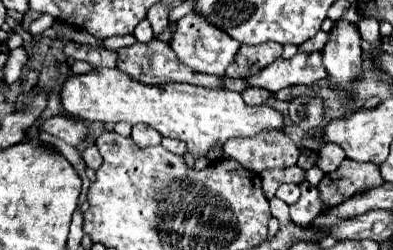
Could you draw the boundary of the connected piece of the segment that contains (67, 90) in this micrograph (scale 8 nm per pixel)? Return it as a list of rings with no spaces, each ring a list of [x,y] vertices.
[[[94,69],[88,75],[72,75],[62,89],[62,105],[68,113],[86,121],[128,121],[130,125],[146,123],[158,129],[162,137],[186,141],[188,153],[192,153],[196,161],[208,157],[216,145],[224,147],[224,143],[232,137],[252,137],[262,131],[284,131],[282,113],[268,105],[246,105],[238,91],[226,87],[204,89],[182,83],[144,85],[124,77],[118,69]]]

